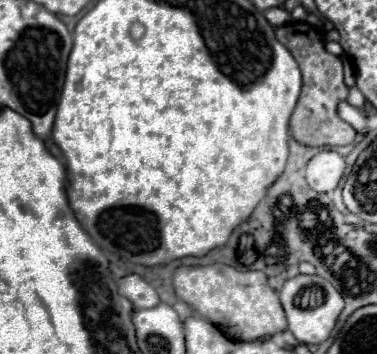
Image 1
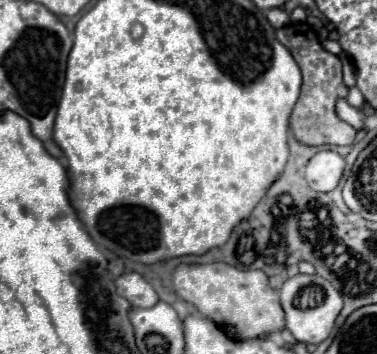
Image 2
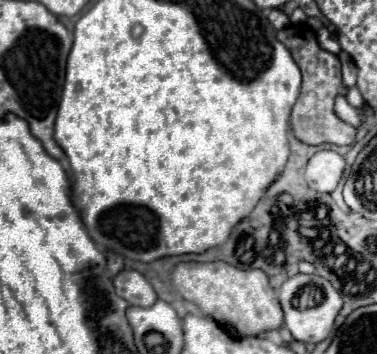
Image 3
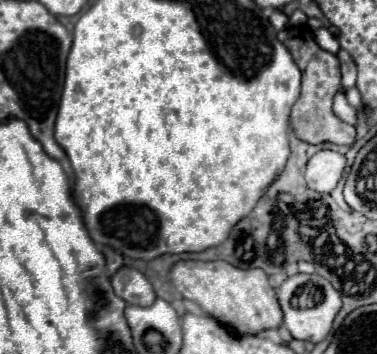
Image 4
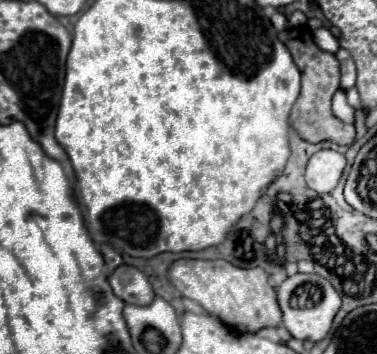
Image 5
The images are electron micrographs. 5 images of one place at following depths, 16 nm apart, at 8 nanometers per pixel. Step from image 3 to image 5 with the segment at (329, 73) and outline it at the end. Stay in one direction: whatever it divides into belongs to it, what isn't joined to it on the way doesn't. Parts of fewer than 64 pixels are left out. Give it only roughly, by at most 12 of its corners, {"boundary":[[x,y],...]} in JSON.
{"boundary":[[308,26],[278,40],[302,72],[290,124],[312,144],[350,146],[354,126],[332,114],[342,90],[338,58]]}

